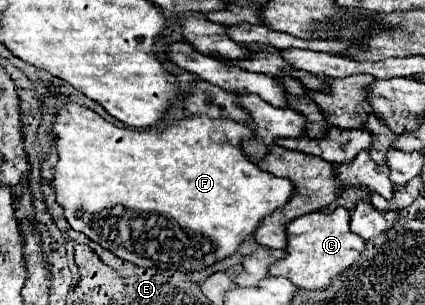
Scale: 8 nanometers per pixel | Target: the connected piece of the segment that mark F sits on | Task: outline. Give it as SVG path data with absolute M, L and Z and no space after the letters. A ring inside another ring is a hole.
M62 103L56 107L56 119L52 125L54 141L56 141L56 153L58 153L58 163L54 167L54 177L50 181L50 187L56 191L56 203L62 207L66 221L74 231L84 233L90 241L98 243L100 247L112 251L116 257L130 261L138 267L156 267L156 269L184 269L184 271L198 271L208 265L214 265L216 261L232 255L240 243L244 241L246 235L252 235L256 225L268 217L272 211L276 211L280 205L288 201L292 195L292 183L288 179L278 179L272 173L266 173L258 169L254 163L248 161L248 157L242 153L240 141L250 139L252 131L236 121L228 119L210 119L206 115L190 115L174 125L166 127L148 127L148 129L128 129L128 127L116 127L108 121L104 121L98 113L80 107L76 103Z

